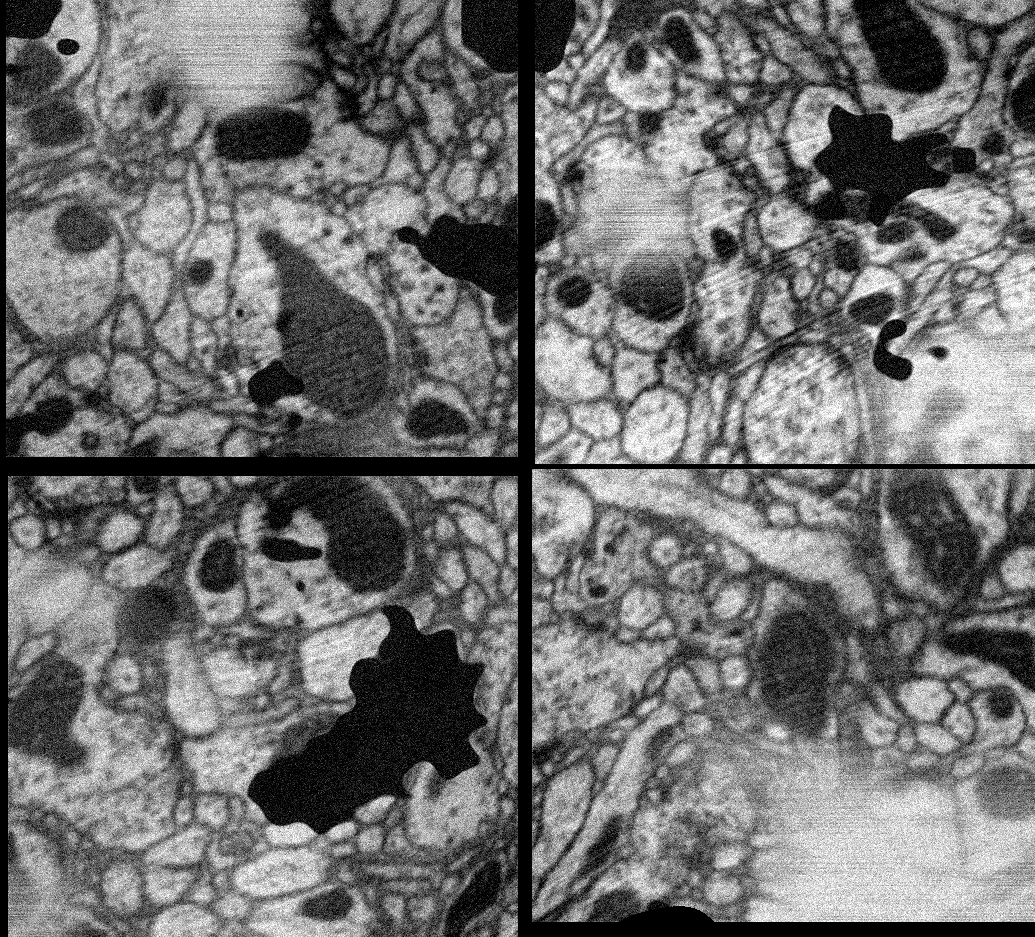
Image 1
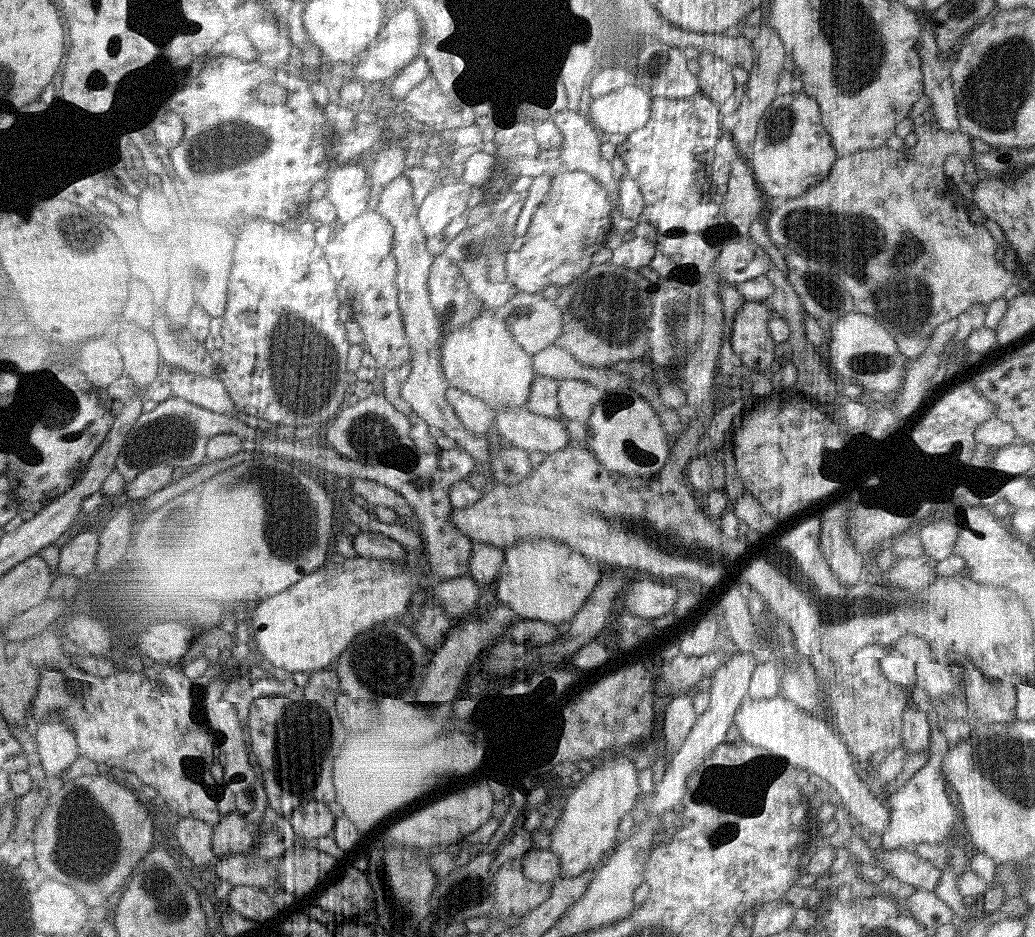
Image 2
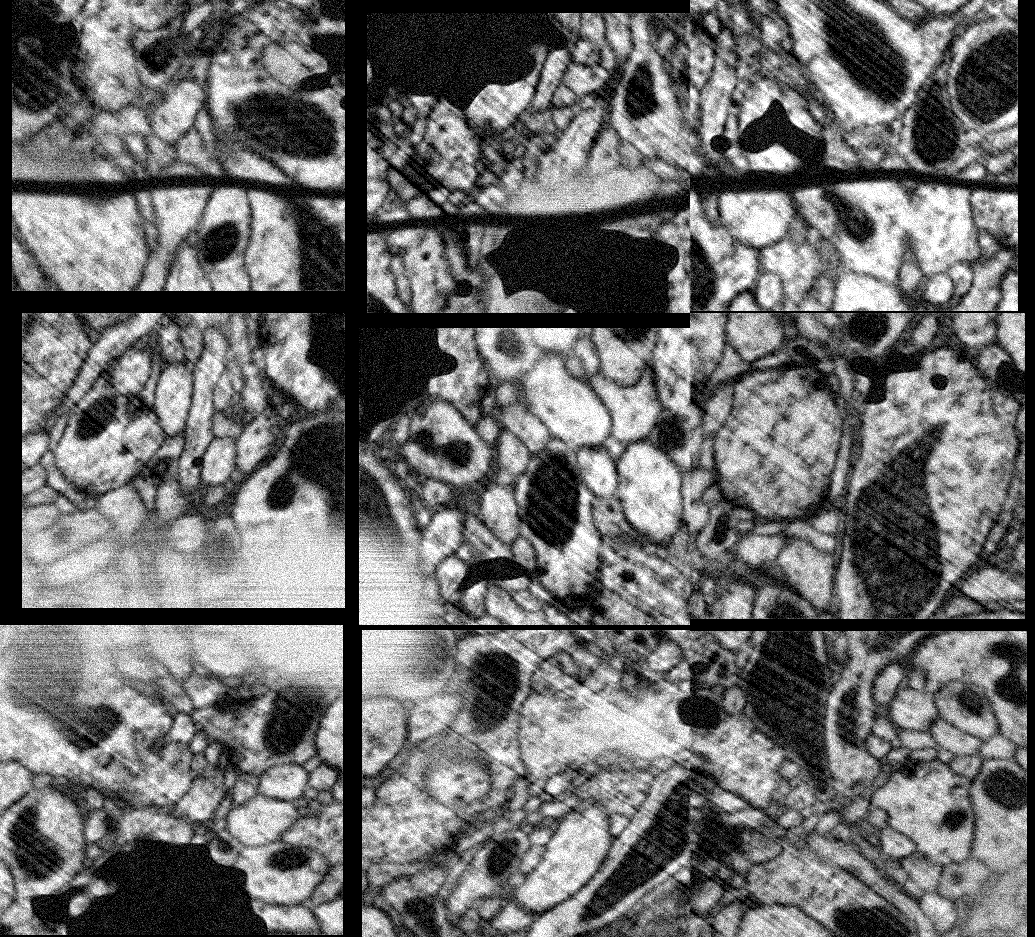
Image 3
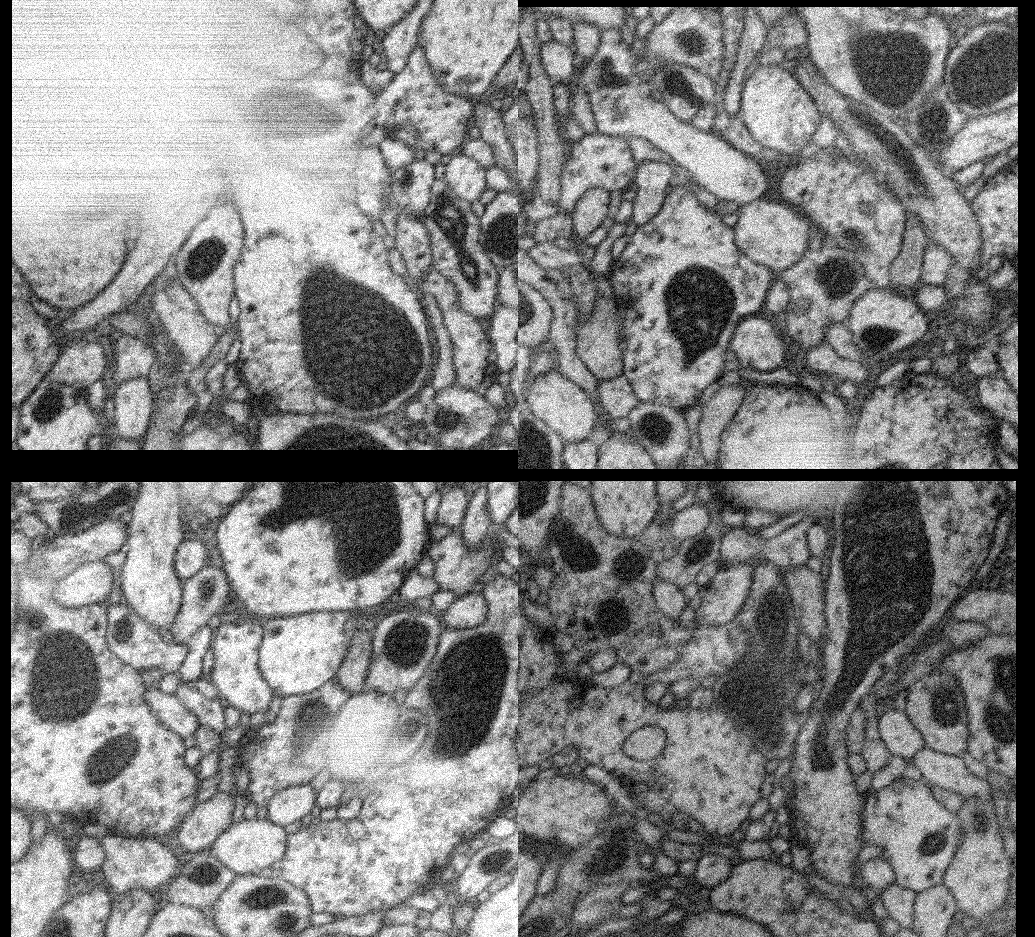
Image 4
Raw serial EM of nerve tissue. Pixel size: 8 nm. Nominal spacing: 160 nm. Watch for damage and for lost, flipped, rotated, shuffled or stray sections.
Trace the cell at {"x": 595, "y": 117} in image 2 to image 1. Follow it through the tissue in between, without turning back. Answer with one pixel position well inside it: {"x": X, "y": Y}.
{"x": 642, "y": 79}

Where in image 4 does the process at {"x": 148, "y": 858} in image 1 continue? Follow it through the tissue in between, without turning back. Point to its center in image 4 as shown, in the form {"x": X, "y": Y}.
{"x": 210, "y": 820}

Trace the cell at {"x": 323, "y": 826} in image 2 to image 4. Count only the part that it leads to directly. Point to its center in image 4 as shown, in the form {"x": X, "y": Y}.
{"x": 289, "y": 806}

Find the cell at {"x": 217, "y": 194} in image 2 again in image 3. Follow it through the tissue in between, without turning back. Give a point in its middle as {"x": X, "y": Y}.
{"x": 322, "y": 140}

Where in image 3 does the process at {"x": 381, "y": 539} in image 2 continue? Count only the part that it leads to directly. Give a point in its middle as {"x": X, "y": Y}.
{"x": 452, "y": 576}

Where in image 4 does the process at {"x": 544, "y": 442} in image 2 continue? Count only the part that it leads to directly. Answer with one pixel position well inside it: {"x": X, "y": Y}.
{"x": 580, "y": 460}

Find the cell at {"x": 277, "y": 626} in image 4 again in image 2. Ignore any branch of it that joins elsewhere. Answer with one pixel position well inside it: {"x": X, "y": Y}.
{"x": 313, "y": 623}

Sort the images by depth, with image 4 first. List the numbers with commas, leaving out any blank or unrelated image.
4, 3, 1, 2

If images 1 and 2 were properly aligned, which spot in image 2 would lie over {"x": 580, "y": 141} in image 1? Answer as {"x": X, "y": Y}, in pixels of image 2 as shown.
{"x": 558, "y": 170}

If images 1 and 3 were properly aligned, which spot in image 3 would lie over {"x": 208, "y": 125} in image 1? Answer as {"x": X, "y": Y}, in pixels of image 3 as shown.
{"x": 213, "y": 102}

